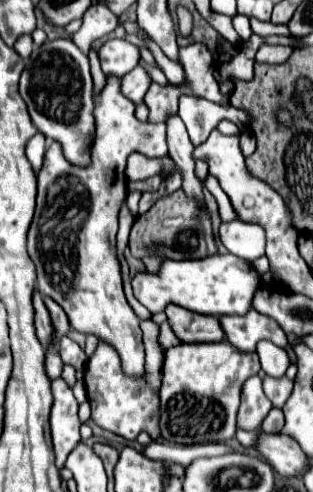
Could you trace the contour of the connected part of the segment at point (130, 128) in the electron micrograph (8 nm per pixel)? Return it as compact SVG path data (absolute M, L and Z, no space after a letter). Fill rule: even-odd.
M107 77L107 85L101 95L95 97L95 143L91 147L91 165L89 167L73 167L61 153L59 143L49 143L45 151L45 161L39 171L39 193L35 215L27 233L27 251L37 267L37 287L41 295L51 297L55 303L63 307L69 317L69 323L75 331L83 335L95 335L99 341L109 343L121 357L121 369L129 377L143 377L145 373L145 351L141 341L139 317L131 309L123 293L123 277L121 263L117 259L117 217L119 207L127 193L127 177L125 163L133 151L141 151L147 157L165 157L167 155L167 139L165 139L165 123L141 123L133 115L135 105L121 95L119 79Z

